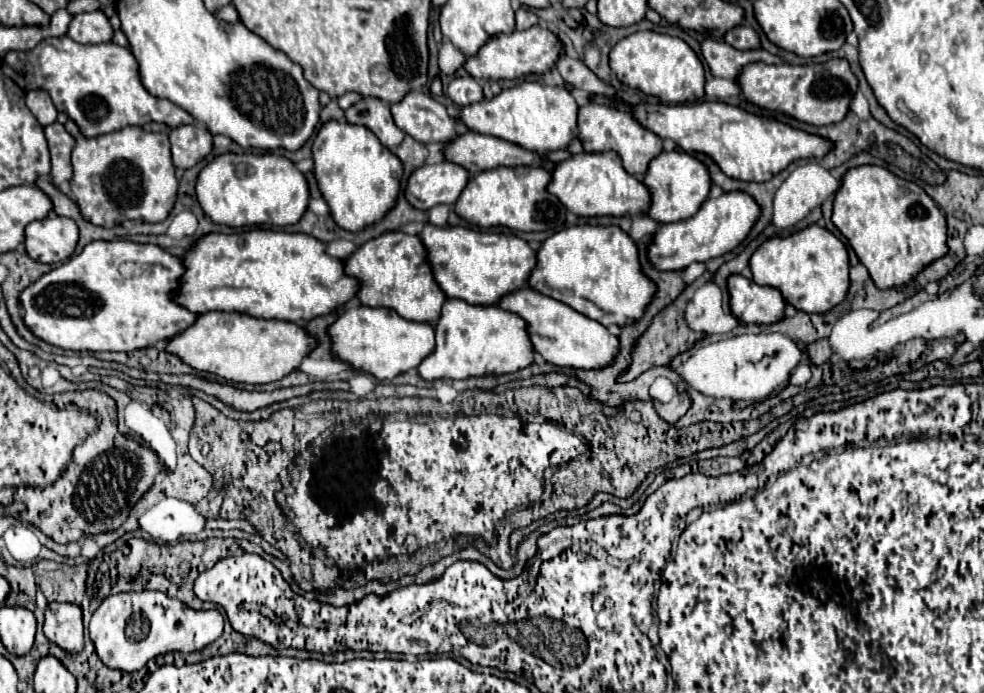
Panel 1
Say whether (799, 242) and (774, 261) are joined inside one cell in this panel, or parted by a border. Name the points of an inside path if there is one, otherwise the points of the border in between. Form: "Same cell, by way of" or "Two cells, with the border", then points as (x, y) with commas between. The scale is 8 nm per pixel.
Same cell, by way of (783, 261)

